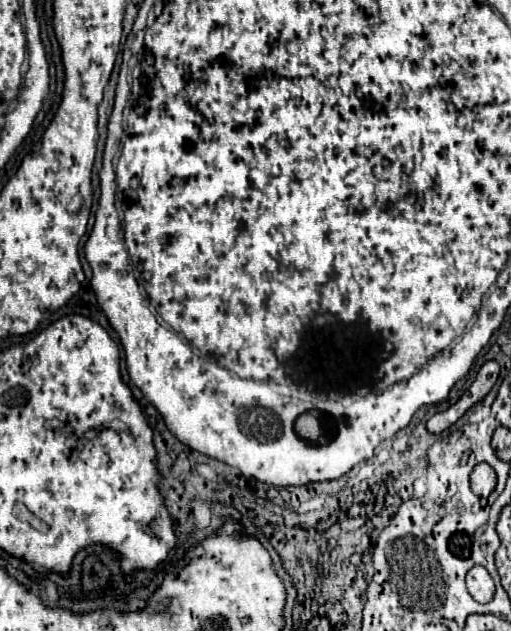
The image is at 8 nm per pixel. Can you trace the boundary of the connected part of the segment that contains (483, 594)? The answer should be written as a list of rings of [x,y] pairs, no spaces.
[[[473,566],[469,572],[467,572],[467,590],[469,590],[469,594],[477,600],[477,602],[481,602],[481,604],[485,604],[485,602],[489,602],[491,598],[493,598],[493,594],[495,594],[495,584],[493,584],[493,578],[489,576],[489,572],[483,568],[483,566]]]

